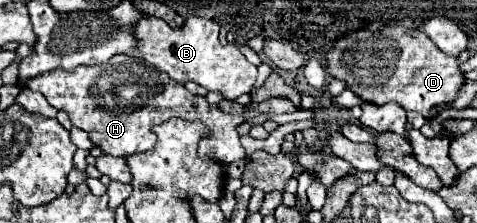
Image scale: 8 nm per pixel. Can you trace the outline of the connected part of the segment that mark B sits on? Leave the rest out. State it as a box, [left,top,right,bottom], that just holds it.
[132,17,258,99]

